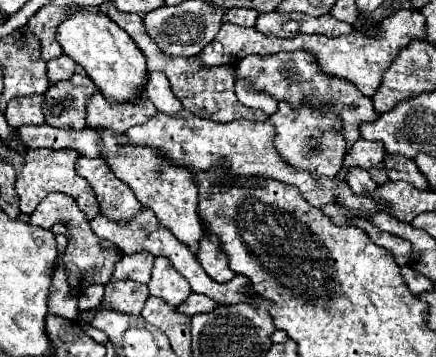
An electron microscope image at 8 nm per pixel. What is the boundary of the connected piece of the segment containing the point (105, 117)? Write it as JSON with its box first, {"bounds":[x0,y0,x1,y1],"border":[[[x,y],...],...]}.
{"bounds":[87,94,157,132],"border":[[[93,94],[87,102],[87,126],[111,128],[115,132],[125,132],[135,124],[145,124],[157,114],[149,98],[137,102],[107,102],[103,94]]]}

